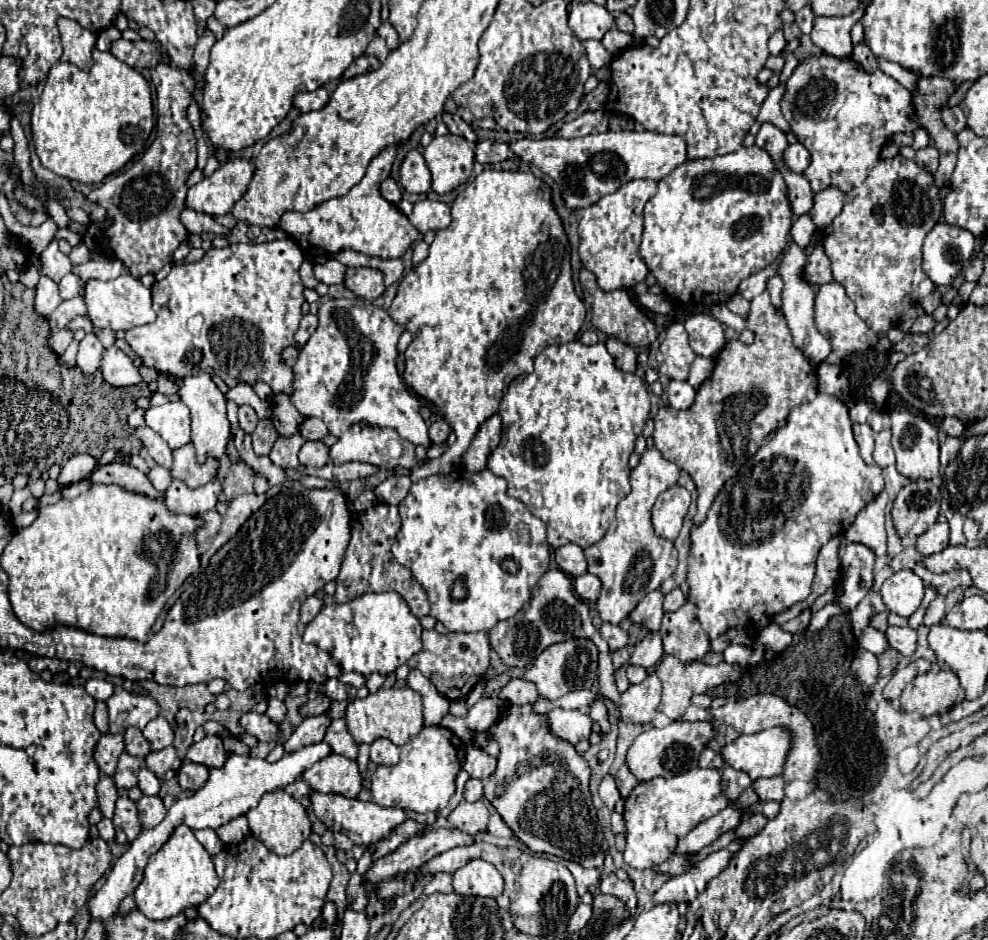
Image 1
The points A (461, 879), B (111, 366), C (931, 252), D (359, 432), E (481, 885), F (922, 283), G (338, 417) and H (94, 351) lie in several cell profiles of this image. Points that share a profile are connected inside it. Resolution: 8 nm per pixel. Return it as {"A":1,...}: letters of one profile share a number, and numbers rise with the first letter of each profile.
{"A":1,"B":2,"C":3,"D":4,"E":1,"F":5,"G":6,"H":7}

